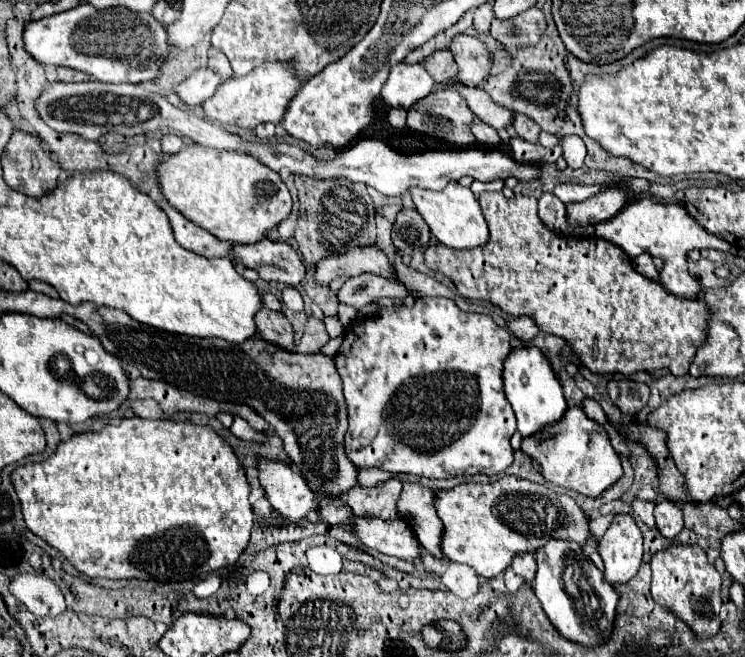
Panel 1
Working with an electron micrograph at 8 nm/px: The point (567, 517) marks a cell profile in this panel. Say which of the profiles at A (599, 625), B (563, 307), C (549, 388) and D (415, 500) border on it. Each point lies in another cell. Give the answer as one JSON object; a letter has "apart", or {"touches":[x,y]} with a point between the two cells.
{"A":{"touches":[560,538]},"B":"apart","C":"apart","D":{"touches":[441,525]}}

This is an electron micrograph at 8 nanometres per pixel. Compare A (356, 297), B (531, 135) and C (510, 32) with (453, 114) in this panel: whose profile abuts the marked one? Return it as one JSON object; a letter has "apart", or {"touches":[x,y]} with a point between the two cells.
{"A":"apart","B":"apart","C":"apart"}

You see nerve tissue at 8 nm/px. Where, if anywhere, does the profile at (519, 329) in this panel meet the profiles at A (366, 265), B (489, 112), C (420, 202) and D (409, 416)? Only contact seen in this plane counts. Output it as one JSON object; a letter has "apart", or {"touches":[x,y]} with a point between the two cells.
{"A":"apart","B":"apart","C":"apart","D":{"touches":[509,333]}}

